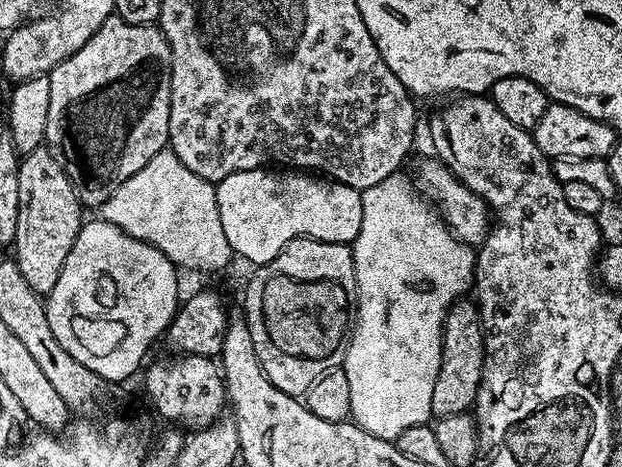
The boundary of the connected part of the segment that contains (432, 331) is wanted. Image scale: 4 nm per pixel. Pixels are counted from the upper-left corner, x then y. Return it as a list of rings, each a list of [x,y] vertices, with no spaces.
[[[398,173],[379,181],[379,185],[369,187],[361,192],[363,201],[363,225],[359,229],[359,237],[352,243],[353,264],[355,265],[355,281],[357,287],[355,295],[355,326],[348,337],[349,348],[345,351],[343,366],[347,373],[347,381],[351,388],[351,419],[357,426],[367,433],[371,433],[380,439],[395,441],[403,429],[411,429],[411,425],[420,423],[428,424],[433,410],[431,409],[431,389],[435,389],[435,377],[439,373],[441,364],[441,334],[445,324],[445,314],[449,312],[451,304],[457,302],[466,294],[465,291],[474,286],[475,272],[477,270],[477,256],[474,248],[467,243],[461,243],[456,239],[448,225],[436,210],[425,211],[427,203],[419,194],[418,188],[412,182],[404,179],[404,174]]]

